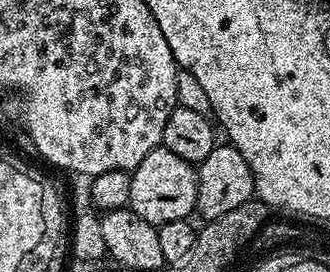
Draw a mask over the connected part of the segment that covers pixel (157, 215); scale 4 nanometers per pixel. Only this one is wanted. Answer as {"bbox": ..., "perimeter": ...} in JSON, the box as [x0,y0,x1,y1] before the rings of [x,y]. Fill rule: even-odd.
{"bbox":[129,146,197,225],"perimeter":[[[157,146],[130,172],[129,210],[145,221],[160,225],[171,221],[190,220],[196,214],[197,201],[196,168],[189,161],[169,153],[165,146]]]}

